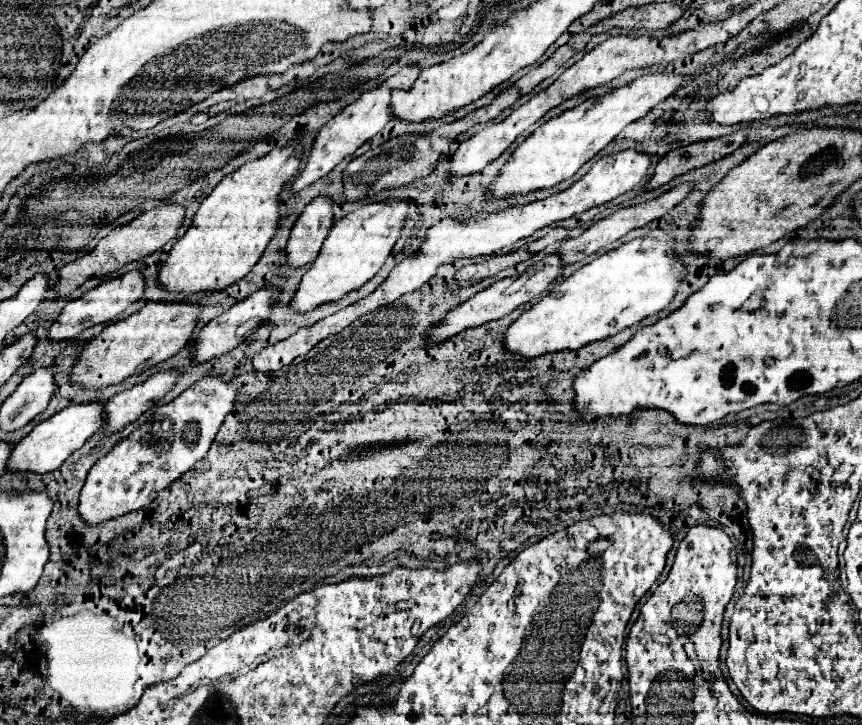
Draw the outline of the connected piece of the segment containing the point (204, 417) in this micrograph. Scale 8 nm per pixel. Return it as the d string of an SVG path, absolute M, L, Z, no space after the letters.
M206 376L172 402L158 406L146 424L142 424L126 440L118 442L92 466L78 500L80 518L86 524L96 526L128 512L144 510L158 496L158 492L182 478L208 454L224 416L234 406L234 396L236 388L232 382Z

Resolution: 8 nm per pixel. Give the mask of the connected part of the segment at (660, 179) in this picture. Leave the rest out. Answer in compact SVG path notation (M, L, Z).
M734 132L730 136L722 136L716 140L708 140L708 142L696 142L690 144L686 148L676 148L672 152L668 152L654 170L654 176L648 180L648 184L644 186L646 190L654 190L664 186L666 182L674 180L676 176L682 176L690 170L702 168L710 162L716 162L728 154L732 154L736 148L740 148L744 144L744 132Z

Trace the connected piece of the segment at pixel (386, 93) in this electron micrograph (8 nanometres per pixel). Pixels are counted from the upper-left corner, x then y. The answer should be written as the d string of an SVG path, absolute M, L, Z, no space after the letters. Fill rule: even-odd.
M404 66L396 76L388 78L382 86L378 86L376 90L370 90L370 92L364 92L354 104L346 106L338 116L334 116L330 122L326 122L316 138L314 138L314 144L312 144L312 150L308 154L308 160L306 160L306 166L304 170L300 172L300 176L296 176L296 180L292 182L292 194L300 192L302 188L314 184L318 178L326 176L328 172L334 170L334 166L338 166L344 158L352 156L356 148L360 148L364 142L368 142L372 136L376 136L390 120L392 120L392 112L388 110L388 104L390 104L390 94L394 90L406 90L414 84L414 80L418 78L420 74L420 68L416 66Z

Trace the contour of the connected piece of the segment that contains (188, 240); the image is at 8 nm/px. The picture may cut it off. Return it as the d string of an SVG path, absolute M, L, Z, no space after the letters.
M284 146L282 150L274 148L264 158L246 162L234 174L226 176L210 192L210 196L200 204L190 228L186 230L186 234L182 238L176 240L176 244L168 252L166 262L158 268L158 274L156 274L158 284L166 292L178 294L180 296L180 298L176 298L178 302L186 302L190 294L220 292L220 290L226 290L228 286L232 286L234 282L238 282L240 278L244 278L252 270L252 266L258 262L258 258L264 254L264 248L268 246L268 242L272 240L272 236L276 232L278 218L280 218L280 214L278 214L278 208L280 208L278 194L284 188L284 184L298 174L300 154L302 154L302 150L296 148L296 146Z

